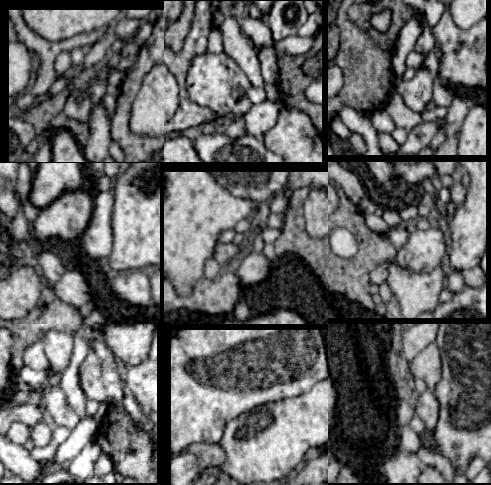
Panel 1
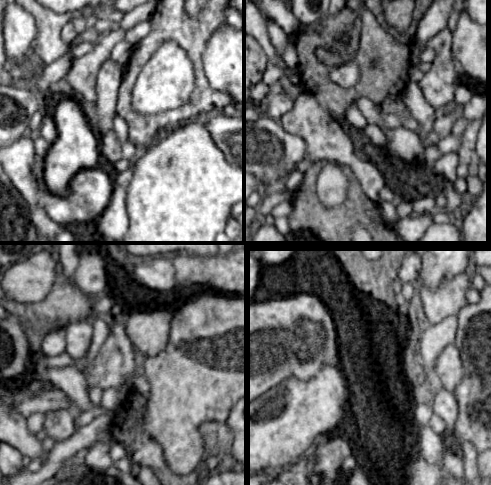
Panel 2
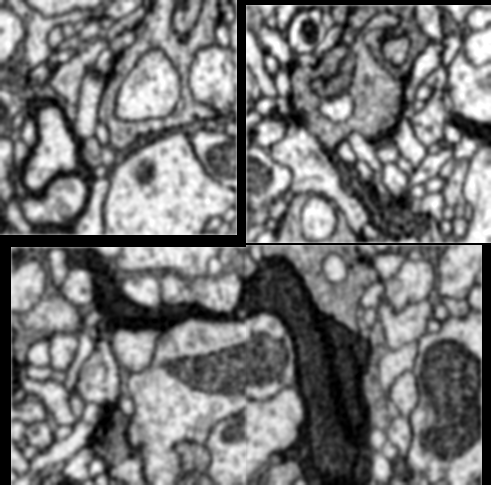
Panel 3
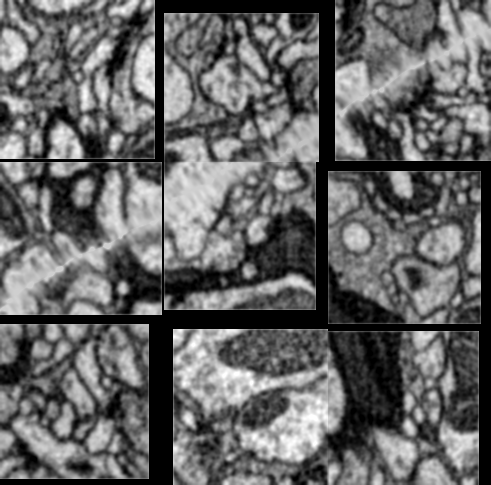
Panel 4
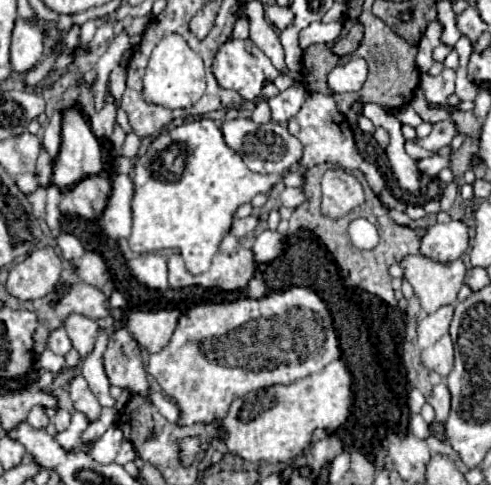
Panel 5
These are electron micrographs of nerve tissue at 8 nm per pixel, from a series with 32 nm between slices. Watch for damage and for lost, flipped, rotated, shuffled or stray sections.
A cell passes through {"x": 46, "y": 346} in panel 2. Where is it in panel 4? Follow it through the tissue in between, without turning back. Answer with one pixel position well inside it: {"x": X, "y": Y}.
{"x": 52, "y": 332}

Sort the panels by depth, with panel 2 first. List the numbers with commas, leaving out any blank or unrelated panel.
2, 3, 1, 5, 4

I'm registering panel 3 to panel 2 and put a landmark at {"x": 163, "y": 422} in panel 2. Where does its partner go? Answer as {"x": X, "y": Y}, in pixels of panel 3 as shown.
{"x": 143, "y": 439}

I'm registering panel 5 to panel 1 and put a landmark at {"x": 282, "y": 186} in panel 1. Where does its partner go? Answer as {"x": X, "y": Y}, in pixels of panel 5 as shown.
{"x": 299, "y": 162}

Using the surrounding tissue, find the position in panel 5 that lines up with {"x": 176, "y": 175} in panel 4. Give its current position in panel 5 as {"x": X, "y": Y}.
{"x": 192, "y": 184}

